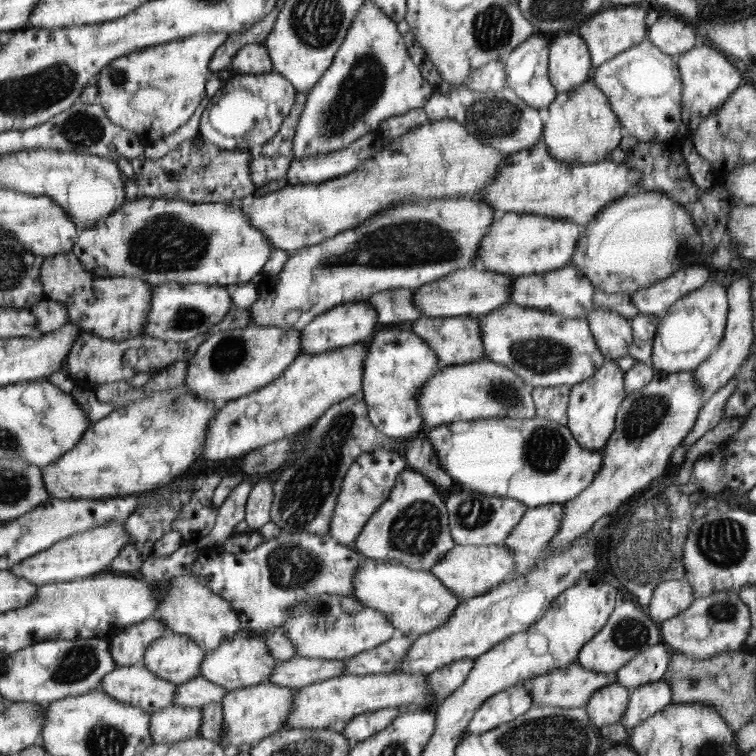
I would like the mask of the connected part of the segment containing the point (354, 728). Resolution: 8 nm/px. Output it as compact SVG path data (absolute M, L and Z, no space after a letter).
M390 707L373 710L372 713L360 714L358 717L352 718L352 721L344 727L342 734L349 741L362 742L386 729L400 714L399 708Z

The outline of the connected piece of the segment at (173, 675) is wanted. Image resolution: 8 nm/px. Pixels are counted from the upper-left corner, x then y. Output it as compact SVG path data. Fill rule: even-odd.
M168 631L148 647L142 664L168 682L185 684L201 674L207 650L188 635Z

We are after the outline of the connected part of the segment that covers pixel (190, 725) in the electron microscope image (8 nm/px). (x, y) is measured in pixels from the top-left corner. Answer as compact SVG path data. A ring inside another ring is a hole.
M170 705L151 714L154 743L176 743L199 736L203 725L201 708Z

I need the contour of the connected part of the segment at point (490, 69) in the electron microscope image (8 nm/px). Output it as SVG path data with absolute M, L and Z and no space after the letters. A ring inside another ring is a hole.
M495 60L480 66L480 68L475 68L469 72L464 87L476 92L498 91L507 88L504 67L503 60Z

